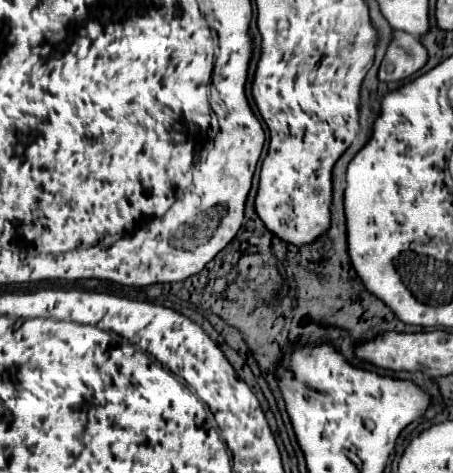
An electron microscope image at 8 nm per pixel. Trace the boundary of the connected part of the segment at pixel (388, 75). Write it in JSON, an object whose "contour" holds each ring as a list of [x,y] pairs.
{"contour":[[[392,31],[392,41],[386,49],[384,63],[378,69],[380,81],[400,81],[414,75],[424,63],[428,55],[424,45],[404,31]]]}

